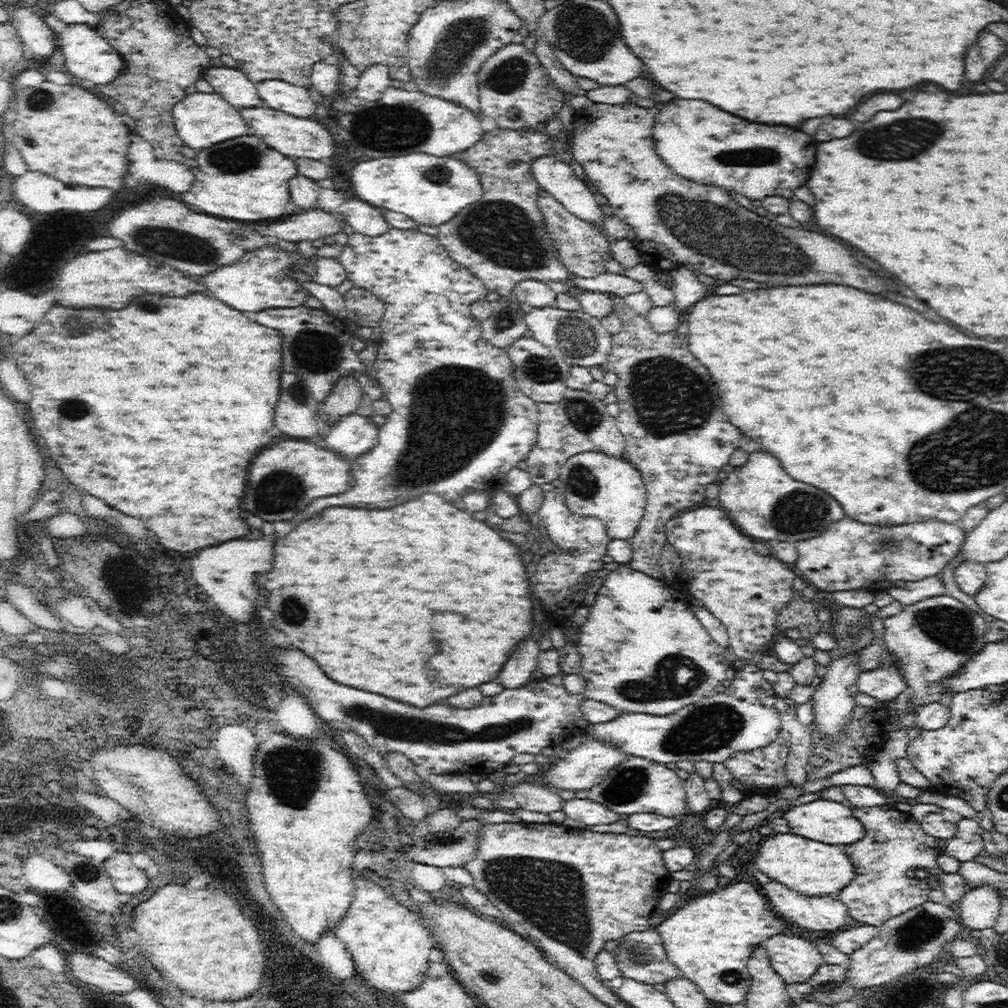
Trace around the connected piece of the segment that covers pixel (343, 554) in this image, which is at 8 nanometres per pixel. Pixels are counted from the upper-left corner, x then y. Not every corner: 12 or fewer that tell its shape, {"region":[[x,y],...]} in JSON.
{"region":[[438,494],[326,508],[268,606],[418,708],[532,632],[518,544]]}

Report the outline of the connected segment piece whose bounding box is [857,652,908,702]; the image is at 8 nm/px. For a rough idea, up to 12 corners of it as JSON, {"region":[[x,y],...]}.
{"region":[[889,652],[878,668],[860,673],[857,687],[881,702],[908,688]]}

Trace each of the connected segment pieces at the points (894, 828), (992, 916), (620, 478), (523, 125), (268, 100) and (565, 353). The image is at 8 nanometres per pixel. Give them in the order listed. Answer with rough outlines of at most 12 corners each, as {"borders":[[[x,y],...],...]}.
{"borders":[[[890,803],[858,808],[849,919],[882,927],[938,888],[938,841]],[[968,889],[955,907],[968,930],[993,928],[1000,890]],[[572,456],[559,479],[571,512],[629,540],[647,490],[625,456]],[[508,44],[478,71],[481,113],[539,129],[564,105],[536,54]],[[283,80],[257,83],[266,107],[314,117],[316,102],[306,87]],[[532,307],[525,323],[570,366],[600,367],[613,335],[582,309]]]}

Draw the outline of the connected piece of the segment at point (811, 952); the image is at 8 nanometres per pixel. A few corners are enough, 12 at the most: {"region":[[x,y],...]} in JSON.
{"region":[[793,935],[764,945],[786,984],[809,982],[824,963],[817,946]]}

